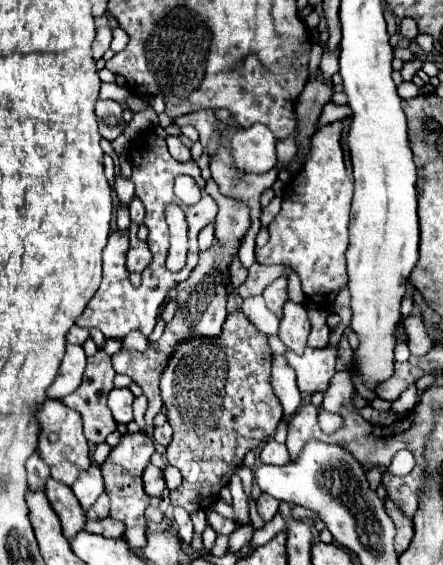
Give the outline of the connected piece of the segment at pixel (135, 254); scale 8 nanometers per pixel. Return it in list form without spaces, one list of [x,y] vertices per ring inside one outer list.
[[[131,222],[129,227],[130,248],[129,253],[127,253],[127,269],[129,271],[143,271],[151,263],[153,255],[151,255],[149,245],[145,241],[137,239],[136,233],[133,233],[133,226],[138,225]]]

